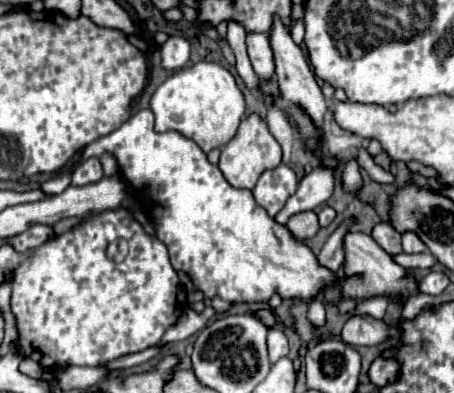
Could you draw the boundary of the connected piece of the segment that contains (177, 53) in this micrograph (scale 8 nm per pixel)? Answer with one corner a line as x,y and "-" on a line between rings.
173,35
161,45
161,65
167,71
183,69
189,61
189,55
191,55
191,45
181,35

